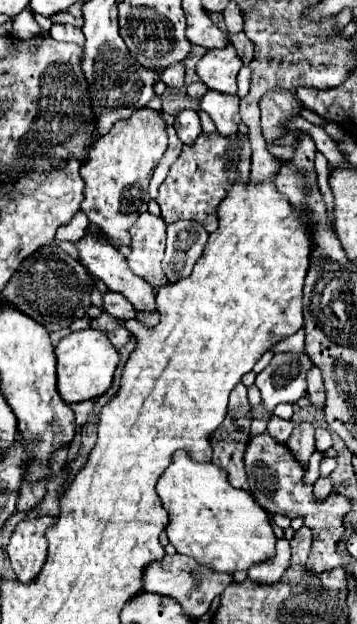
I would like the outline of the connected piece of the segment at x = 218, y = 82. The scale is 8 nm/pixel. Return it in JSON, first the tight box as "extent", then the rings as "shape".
{"extent":[196,44,242,94],"shape":[[[226,44],[224,48],[208,50],[196,66],[200,80],[210,90],[218,90],[224,94],[237,93],[237,76],[240,68],[242,68],[242,60],[238,58],[232,44]]]}

